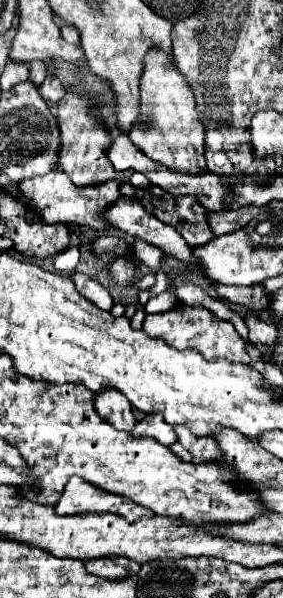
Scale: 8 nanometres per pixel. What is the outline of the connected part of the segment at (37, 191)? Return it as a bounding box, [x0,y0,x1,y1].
[20,170,124,230]

